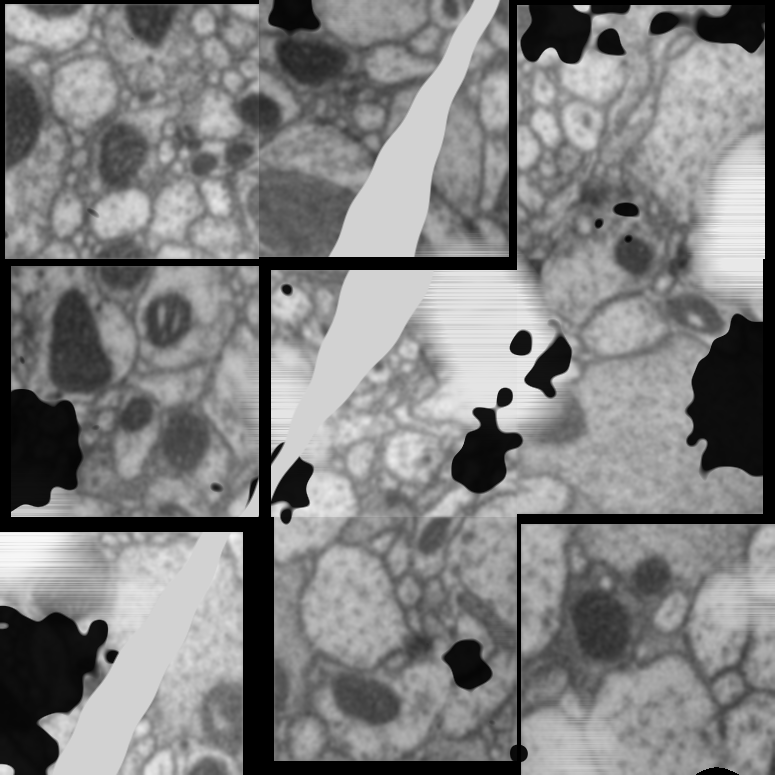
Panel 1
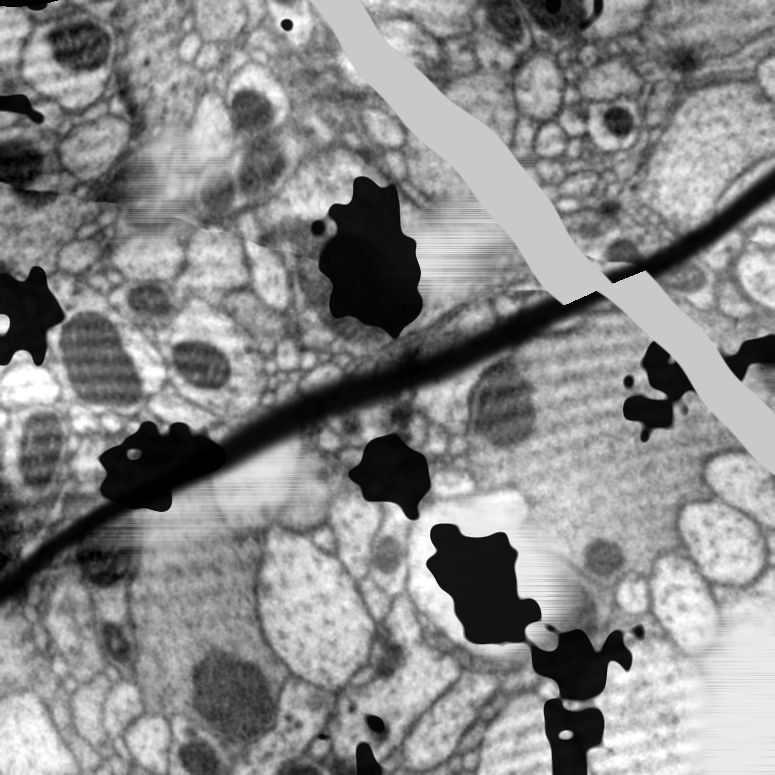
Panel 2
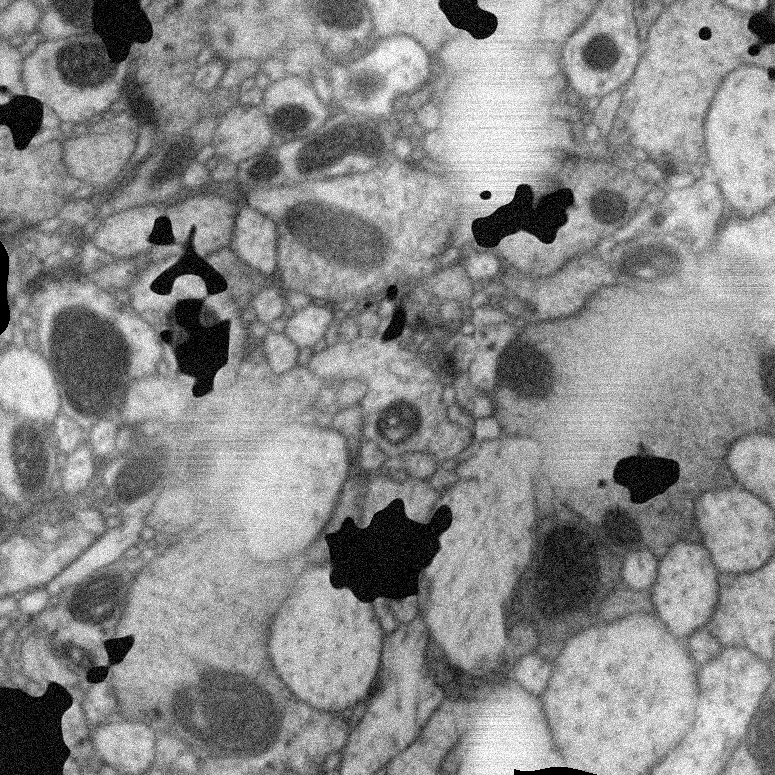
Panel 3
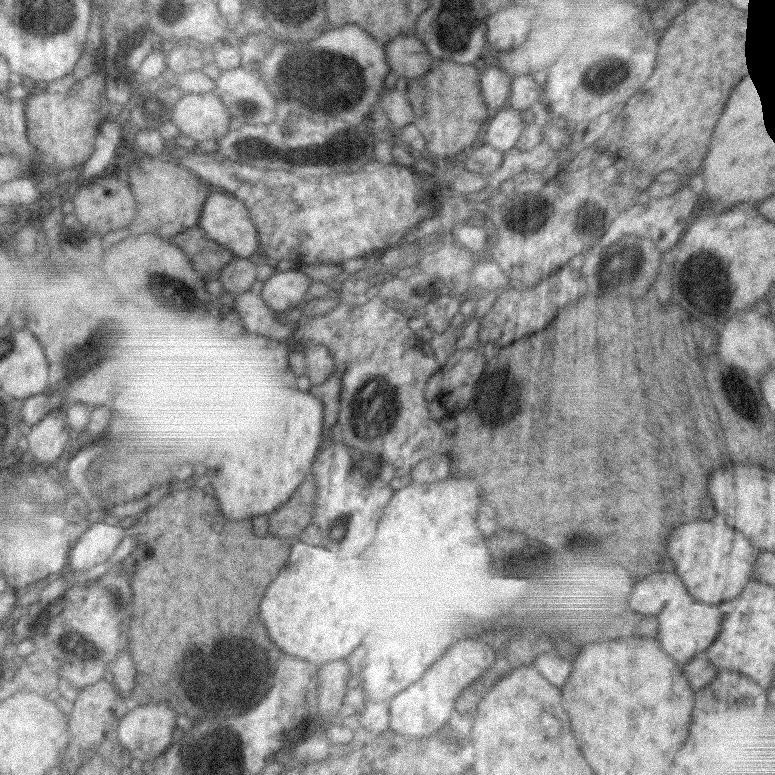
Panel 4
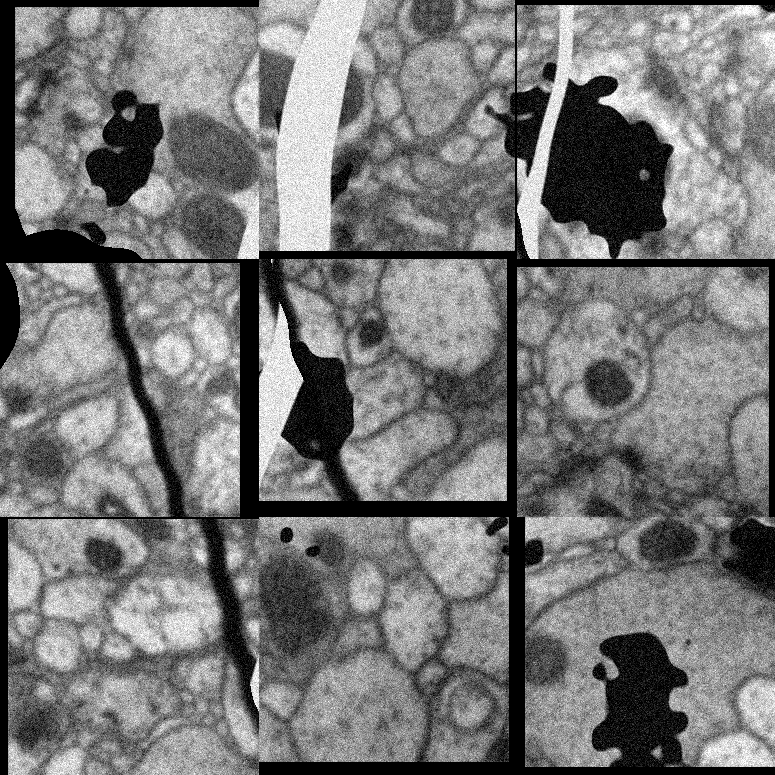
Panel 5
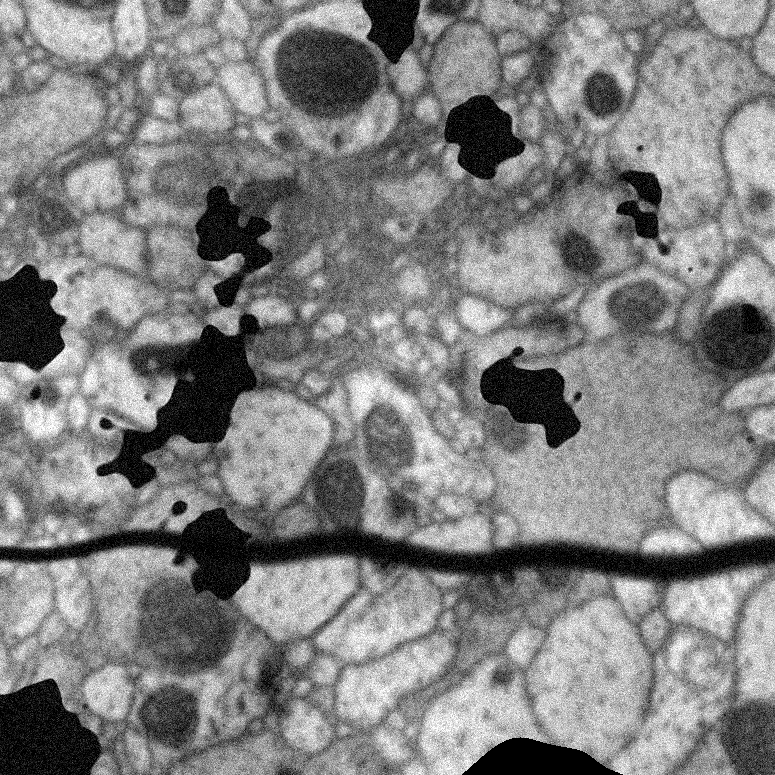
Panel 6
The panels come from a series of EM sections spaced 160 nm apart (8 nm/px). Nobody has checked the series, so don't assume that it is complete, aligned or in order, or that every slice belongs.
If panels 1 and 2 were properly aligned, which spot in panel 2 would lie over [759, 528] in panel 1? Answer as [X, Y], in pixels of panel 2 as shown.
[693, 514]

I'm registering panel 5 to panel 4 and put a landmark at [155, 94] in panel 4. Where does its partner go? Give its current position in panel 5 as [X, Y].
[144, 325]

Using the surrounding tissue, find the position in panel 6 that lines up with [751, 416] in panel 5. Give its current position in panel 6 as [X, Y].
[745, 135]

